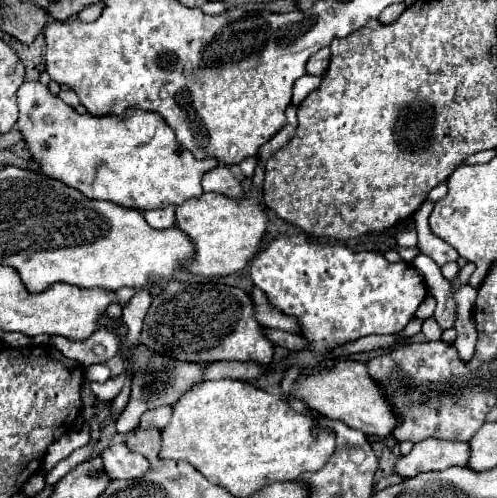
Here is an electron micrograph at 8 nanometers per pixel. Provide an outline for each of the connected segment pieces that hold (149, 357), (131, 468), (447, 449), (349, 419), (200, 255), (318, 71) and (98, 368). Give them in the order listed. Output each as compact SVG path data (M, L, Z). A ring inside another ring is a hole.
M138 345L130 353L130 361L134 365L132 395L130 395L130 403L126 405L126 409L120 413L120 417L116 421L116 431L118 433L128 433L130 429L136 429L142 413L148 411L148 409L154 409L154 407L160 407L160 405L170 405L172 407L202 377L202 365L176 361L168 355L156 355L150 349L146 349L144 345Z
M114 443L102 453L104 469L112 479L138 479L148 469L150 463L140 453L128 449L126 443Z
M424 439L420 443L414 443L414 449L396 461L394 473L408 479L422 471L442 471L452 465L466 465L466 461L468 461L466 443Z
M338 361L332 371L300 377L294 385L294 391L316 413L344 421L346 425L364 431L366 435L388 437L402 423L400 415L394 413L394 405L388 403L384 389L368 375L368 367L358 361Z
M258 163L252 183L252 197L244 197L242 201L222 197L218 193L204 193L198 199L184 201L182 207L176 207L176 227L184 231L194 243L194 259L184 263L184 269L194 275L214 277L214 275L232 275L246 267L248 261L258 253L260 241L268 227L268 213L256 201L258 189L262 189L264 179L264 163Z
M324 47L324 49L320 49L318 53L314 53L314 55L310 57L310 61L308 61L308 65L306 65L306 71L308 71L310 75L324 75L324 73L326 73L326 67L330 65L328 61L330 61L330 49Z
M92 365L92 367L88 369L88 379L104 383L106 379L110 379L110 369L108 369L106 365Z

